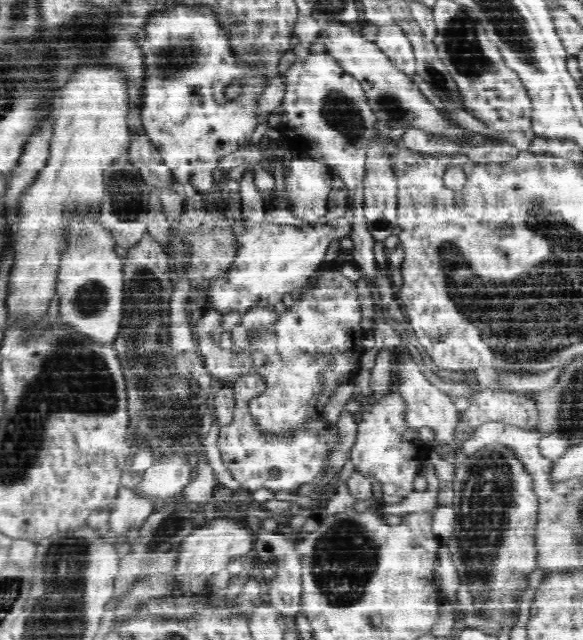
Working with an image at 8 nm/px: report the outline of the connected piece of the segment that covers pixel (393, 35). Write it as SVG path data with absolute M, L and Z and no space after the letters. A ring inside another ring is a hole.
M383 26L377 34L377 46L387 54L393 68L411 78L415 76L414 50L397 26Z

